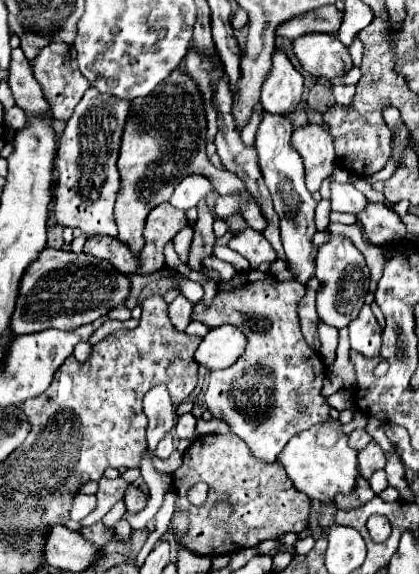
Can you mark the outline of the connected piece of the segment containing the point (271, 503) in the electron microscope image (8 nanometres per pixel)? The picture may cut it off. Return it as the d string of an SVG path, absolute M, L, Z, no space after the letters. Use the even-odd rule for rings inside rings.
M234 433L226 435L200 435L184 453L184 463L172 473L172 485L178 493L176 505L184 505L190 511L190 529L184 535L182 543L196 555L232 555L234 551L256 547L264 539L278 539L284 533L300 533L308 527L310 499L296 491L294 483L284 473L284 467L278 463L260 463L244 443ZM228 463L250 463L250 467L230 467ZM194 483L208 483L208 501L206 505L192 505L188 501L188 491ZM218 497L230 497L236 505L236 513L224 525L214 525L208 521L210 505Z

